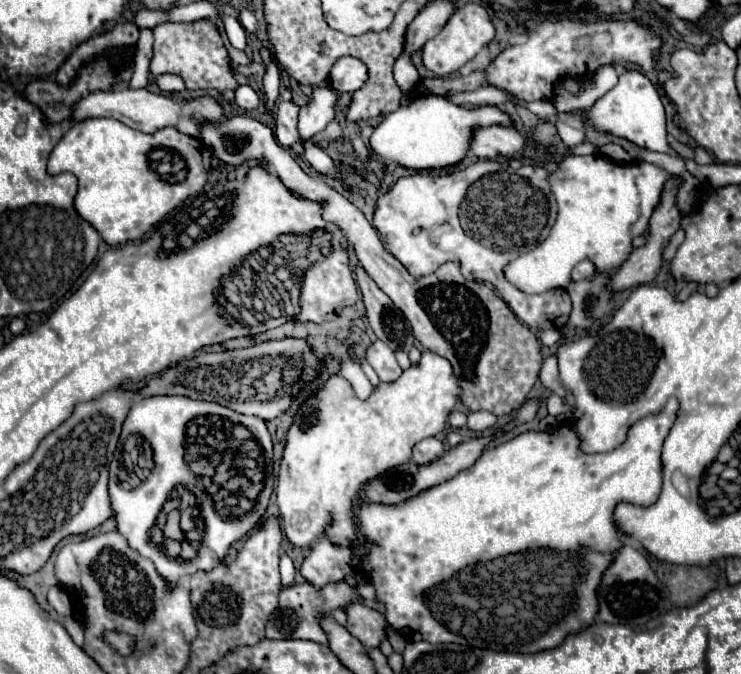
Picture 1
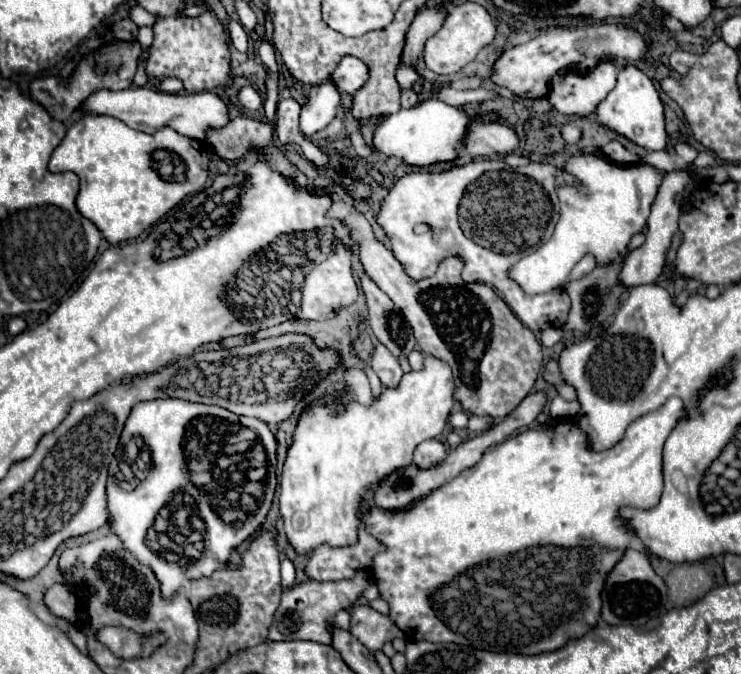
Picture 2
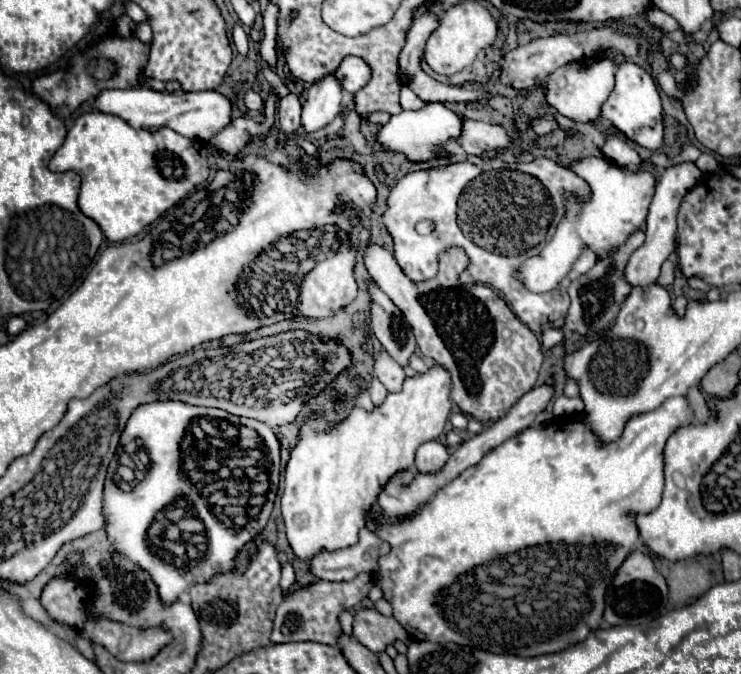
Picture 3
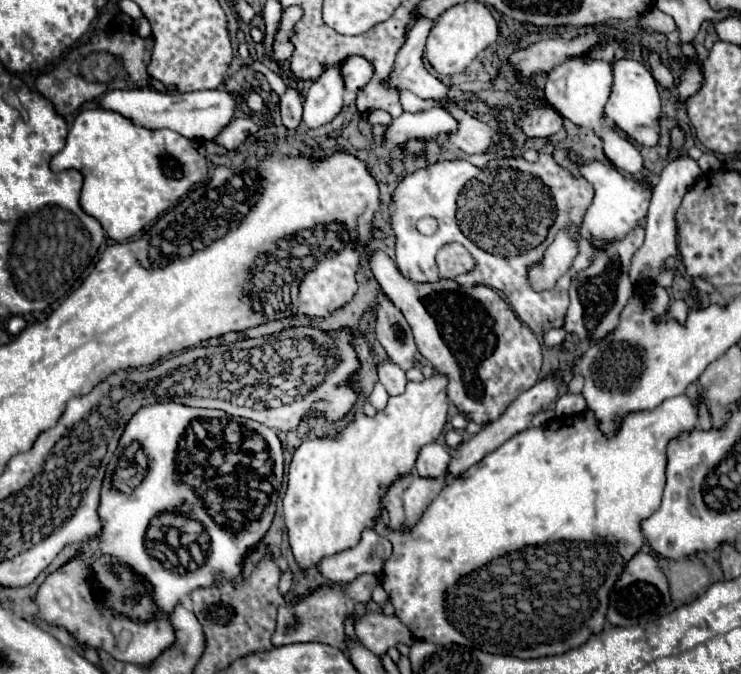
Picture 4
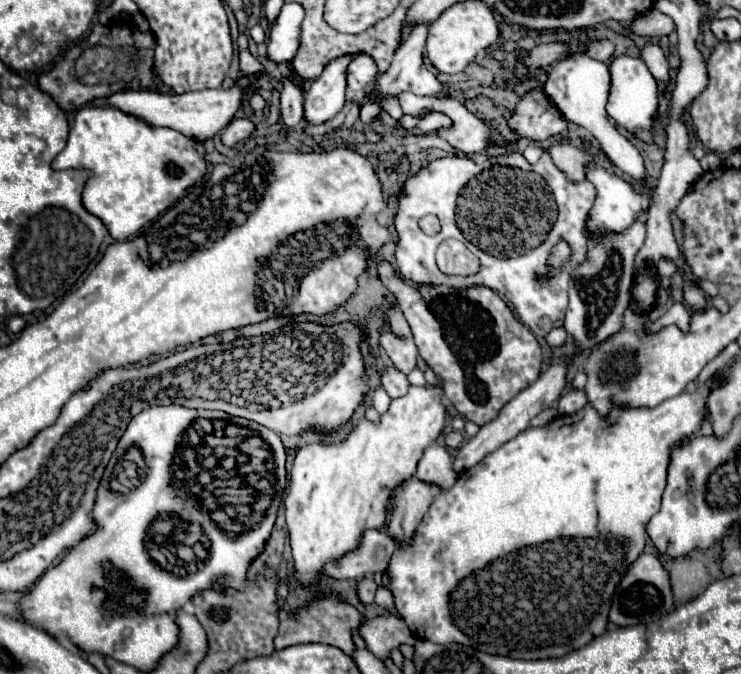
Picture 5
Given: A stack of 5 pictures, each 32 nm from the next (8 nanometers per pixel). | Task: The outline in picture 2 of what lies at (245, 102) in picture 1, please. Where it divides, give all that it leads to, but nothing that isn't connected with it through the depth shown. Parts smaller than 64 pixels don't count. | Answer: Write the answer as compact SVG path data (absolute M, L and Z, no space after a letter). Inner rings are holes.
M252 86L242 88L240 94L238 94L238 98L240 98L240 102L244 104L244 108L248 108L248 110L258 110L258 108L262 108L262 98L258 96L258 92L256 92Z

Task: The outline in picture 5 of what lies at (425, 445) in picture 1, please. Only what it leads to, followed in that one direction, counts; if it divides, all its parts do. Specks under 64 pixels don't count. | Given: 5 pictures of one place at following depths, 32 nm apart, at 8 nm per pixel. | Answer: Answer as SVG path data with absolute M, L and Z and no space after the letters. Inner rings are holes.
M432 444L424 450L424 456L418 464L418 472L416 478L420 482L438 486L440 490L448 490L454 486L454 482L458 480L458 474L452 466L452 456L450 452L440 446L440 444Z

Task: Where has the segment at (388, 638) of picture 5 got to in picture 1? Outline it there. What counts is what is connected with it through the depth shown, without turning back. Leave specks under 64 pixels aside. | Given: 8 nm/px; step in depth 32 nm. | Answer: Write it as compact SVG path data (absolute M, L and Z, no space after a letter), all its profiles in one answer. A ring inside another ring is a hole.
M352 602L346 608L346 614L348 614L348 626L346 626L348 632L354 638L358 638L368 650L380 648L382 640L388 638L386 630L390 628L390 624L386 622L386 618L380 612L360 602Z

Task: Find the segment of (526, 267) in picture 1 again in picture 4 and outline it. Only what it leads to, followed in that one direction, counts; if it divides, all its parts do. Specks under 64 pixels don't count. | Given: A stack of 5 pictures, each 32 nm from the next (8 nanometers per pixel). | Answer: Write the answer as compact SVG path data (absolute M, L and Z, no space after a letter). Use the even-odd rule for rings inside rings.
M586 162L580 166L580 172L596 190L594 202L582 222L582 234L588 238L590 244L602 246L608 240L618 240L646 216L652 192L642 180L624 178L620 172L610 166L604 166L602 162ZM558 234L556 240L548 246L544 262L540 266L532 268L532 272L530 272L532 288L536 288L536 290L552 288L556 278L562 276L570 268L576 252L578 252L576 242L570 240L566 234Z

